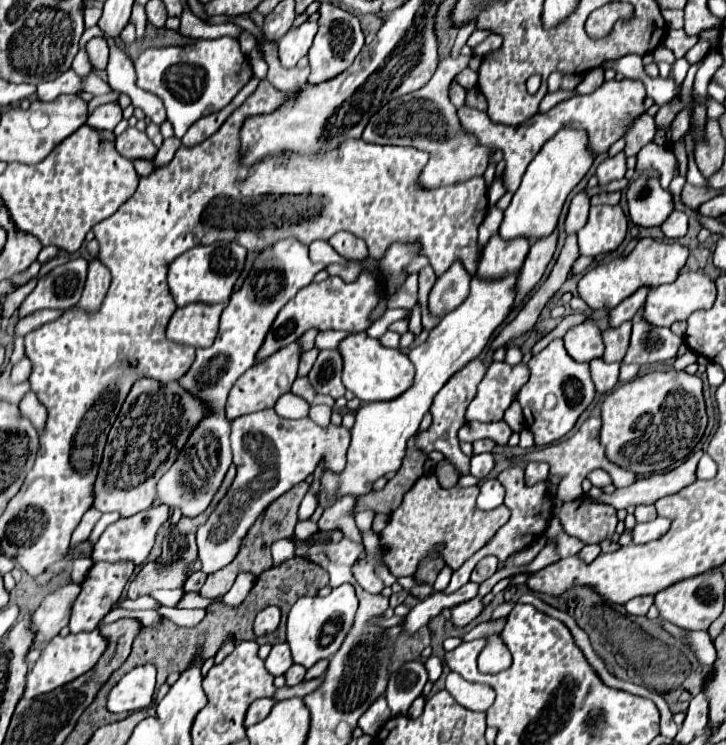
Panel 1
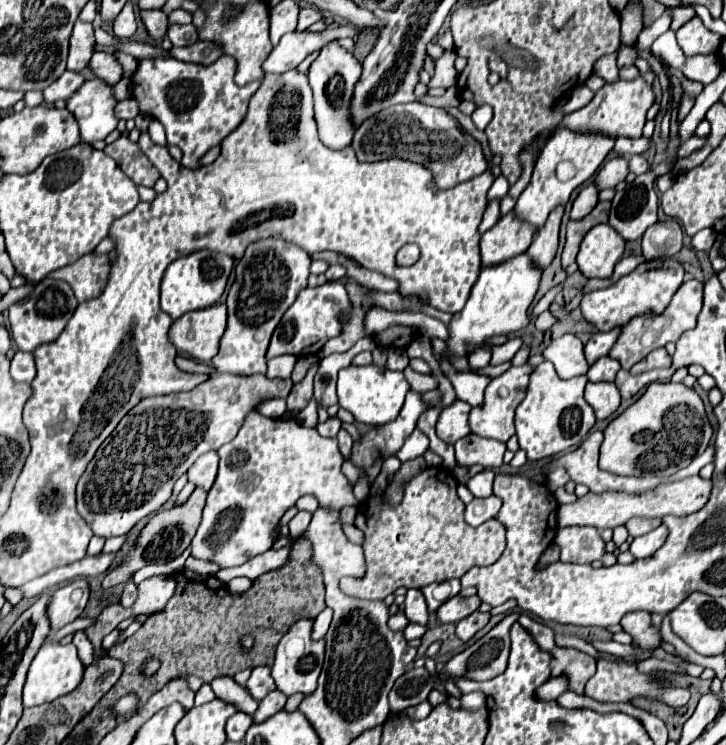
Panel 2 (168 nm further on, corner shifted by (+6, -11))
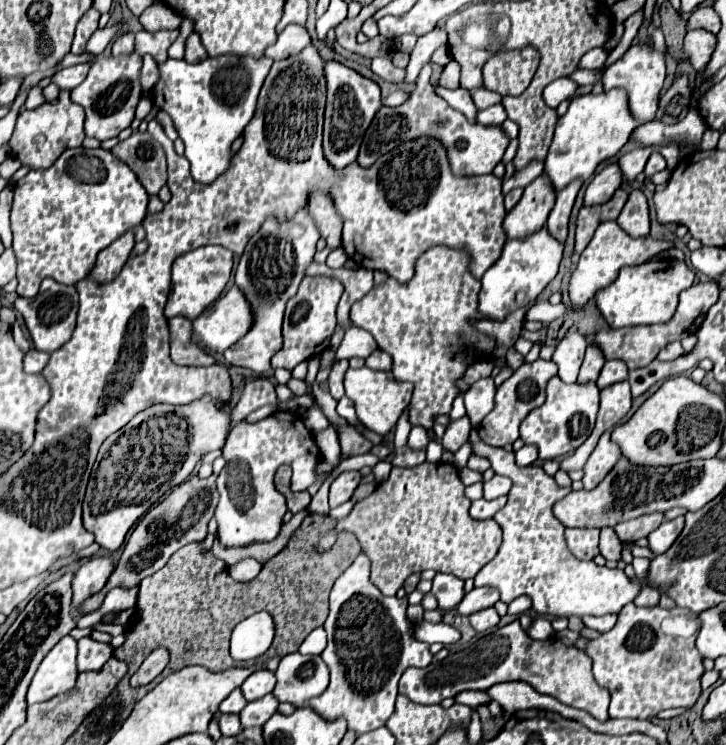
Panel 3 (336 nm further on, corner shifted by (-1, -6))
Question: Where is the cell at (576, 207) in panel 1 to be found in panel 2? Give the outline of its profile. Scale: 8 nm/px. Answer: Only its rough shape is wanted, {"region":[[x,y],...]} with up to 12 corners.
{"region":[[595,183],[573,201],[571,219],[579,221],[599,203]]}

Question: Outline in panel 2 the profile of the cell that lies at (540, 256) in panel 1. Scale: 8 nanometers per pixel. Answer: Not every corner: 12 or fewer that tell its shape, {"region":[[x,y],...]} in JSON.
{"region":[[555,207],[527,255],[545,269],[559,245],[565,207]]}

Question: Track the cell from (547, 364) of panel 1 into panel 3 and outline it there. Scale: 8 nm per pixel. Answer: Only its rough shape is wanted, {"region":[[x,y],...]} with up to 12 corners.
{"region":[[548,380],[520,426],[540,460],[576,450],[598,414],[596,382]]}

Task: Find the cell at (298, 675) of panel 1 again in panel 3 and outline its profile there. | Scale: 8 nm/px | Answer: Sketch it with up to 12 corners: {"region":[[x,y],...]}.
{"region":[[274,694],[250,702],[240,712],[244,728],[264,726],[278,712]]}

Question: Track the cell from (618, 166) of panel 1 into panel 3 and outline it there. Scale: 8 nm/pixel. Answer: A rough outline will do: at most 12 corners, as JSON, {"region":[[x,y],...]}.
{"region":[[636,148],[618,160],[622,176],[634,180],[652,148]]}

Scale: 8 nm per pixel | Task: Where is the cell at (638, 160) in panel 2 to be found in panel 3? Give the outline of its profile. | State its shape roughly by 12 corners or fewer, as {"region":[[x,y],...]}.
{"region":[[652,152],[646,162],[644,174],[666,168],[666,160],[660,152]]}

